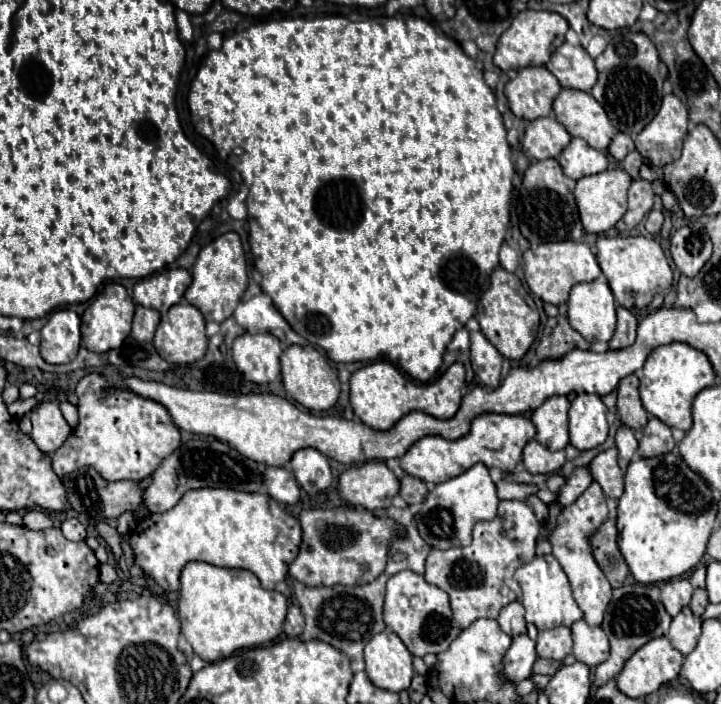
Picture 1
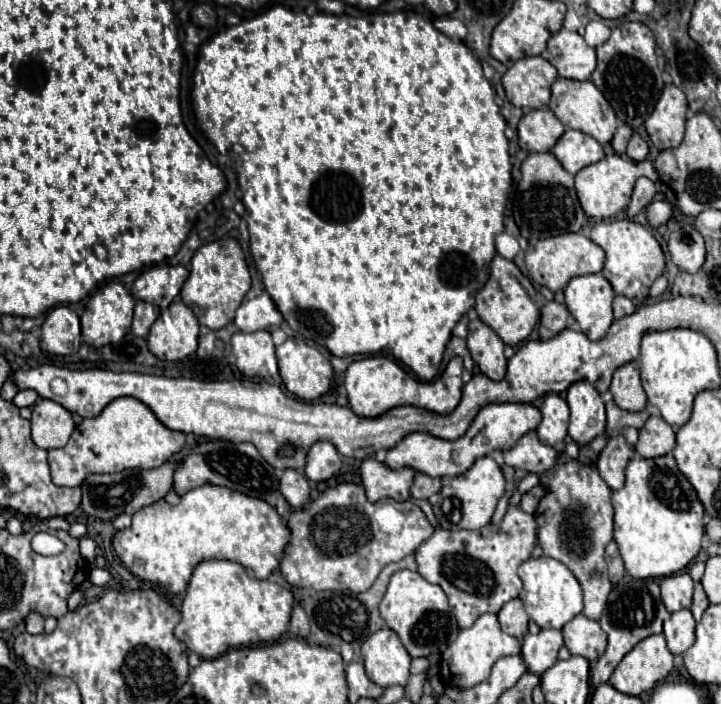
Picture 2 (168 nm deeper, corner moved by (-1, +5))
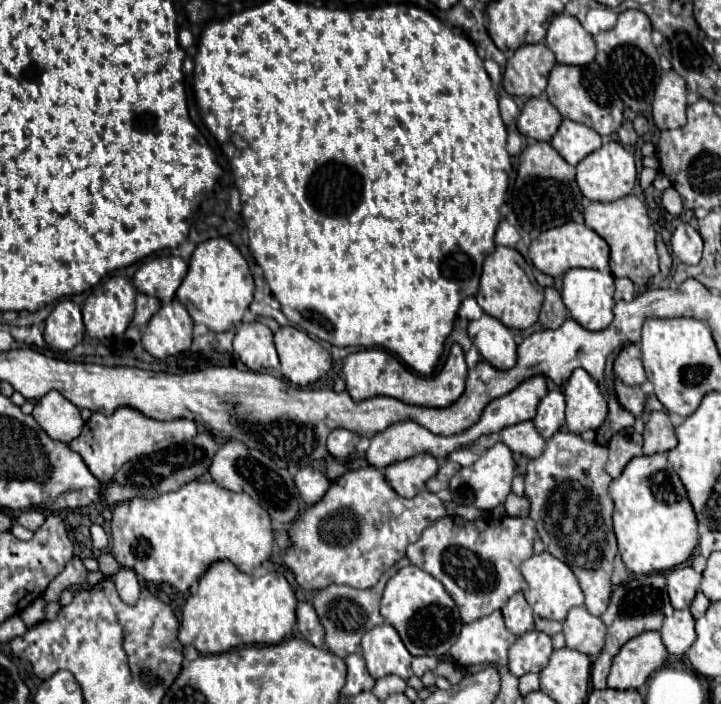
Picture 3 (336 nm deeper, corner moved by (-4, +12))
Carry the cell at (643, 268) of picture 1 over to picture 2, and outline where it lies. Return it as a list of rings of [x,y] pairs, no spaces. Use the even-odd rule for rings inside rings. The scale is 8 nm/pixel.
[[[633,219],[599,221],[591,227],[591,239],[607,255],[603,277],[611,283],[613,291],[635,301],[647,299],[651,283],[665,271],[665,257],[657,239],[641,223],[635,223]]]

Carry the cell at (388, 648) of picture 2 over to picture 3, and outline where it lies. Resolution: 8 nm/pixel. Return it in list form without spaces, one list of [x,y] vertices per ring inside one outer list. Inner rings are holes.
[[[388,622],[364,634],[362,656],[370,676],[374,678],[396,674],[402,680],[408,680],[412,676],[412,654],[402,644],[396,628],[392,628]]]

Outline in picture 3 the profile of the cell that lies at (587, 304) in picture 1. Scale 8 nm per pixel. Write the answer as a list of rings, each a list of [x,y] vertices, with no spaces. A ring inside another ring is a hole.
[[[572,268],[564,274],[562,300],[570,312],[570,316],[586,330],[604,330],[612,324],[612,308],[614,308],[614,276],[610,272],[600,272],[592,268]]]

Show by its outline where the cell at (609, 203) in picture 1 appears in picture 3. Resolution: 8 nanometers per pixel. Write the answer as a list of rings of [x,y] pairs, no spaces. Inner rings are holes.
[[[606,142],[602,148],[588,154],[578,166],[576,166],[576,182],[582,190],[582,194],[592,202],[614,202],[628,194],[632,194],[632,188],[636,184],[636,160],[634,156],[624,150],[620,142]]]

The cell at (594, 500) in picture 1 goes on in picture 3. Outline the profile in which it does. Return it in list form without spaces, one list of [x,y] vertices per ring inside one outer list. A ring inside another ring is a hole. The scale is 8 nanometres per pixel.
[[[560,430],[546,440],[544,454],[540,458],[530,460],[528,472],[526,472],[526,490],[524,490],[524,494],[530,498],[530,518],[536,522],[536,530],[544,546],[552,556],[556,556],[558,560],[564,560],[564,564],[572,568],[586,596],[584,606],[594,616],[600,616],[604,608],[608,608],[608,600],[612,594],[612,582],[610,582],[612,560],[618,552],[616,536],[612,530],[614,502],[608,494],[608,486],[612,478],[604,470],[606,460],[608,460],[608,450],[604,446],[598,446],[594,442],[584,442],[578,434]]]

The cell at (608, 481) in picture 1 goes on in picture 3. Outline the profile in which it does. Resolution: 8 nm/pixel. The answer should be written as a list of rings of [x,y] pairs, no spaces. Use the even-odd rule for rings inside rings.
[[[624,428],[618,434],[612,436],[608,444],[608,462],[606,472],[612,478],[618,478],[624,470],[624,466],[634,458],[642,454],[642,434],[638,434],[634,428]]]

